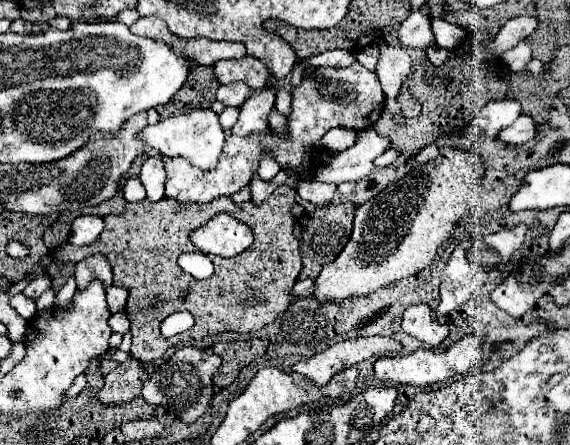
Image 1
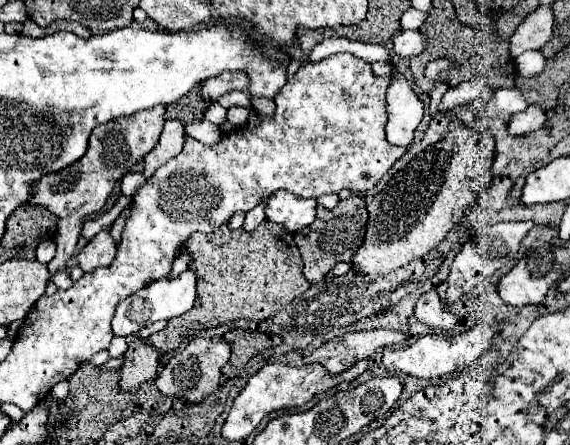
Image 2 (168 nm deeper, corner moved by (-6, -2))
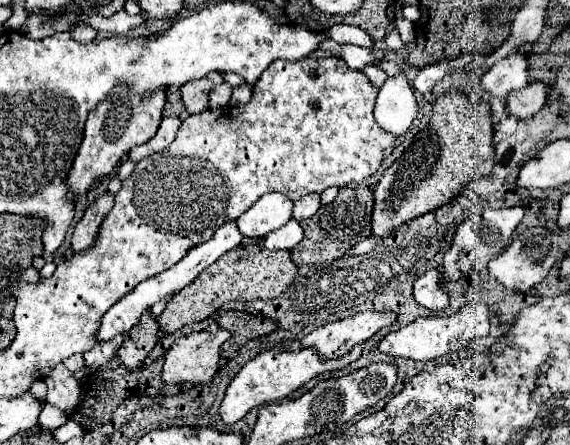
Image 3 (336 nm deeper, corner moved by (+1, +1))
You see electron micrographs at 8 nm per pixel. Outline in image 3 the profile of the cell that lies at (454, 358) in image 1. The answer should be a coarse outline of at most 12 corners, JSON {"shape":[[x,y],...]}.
{"shape":[[483,302],[389,332],[379,350],[431,362],[489,336]]}

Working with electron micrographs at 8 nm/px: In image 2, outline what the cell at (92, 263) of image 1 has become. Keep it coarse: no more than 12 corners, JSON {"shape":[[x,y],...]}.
{"shape":[[110,227],[78,253],[84,271],[108,267],[116,255]]}

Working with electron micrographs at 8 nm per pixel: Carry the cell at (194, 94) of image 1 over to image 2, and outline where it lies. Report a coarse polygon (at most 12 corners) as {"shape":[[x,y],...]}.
{"shape":[[200,87],[166,107],[166,119],[200,121],[208,109]]}

